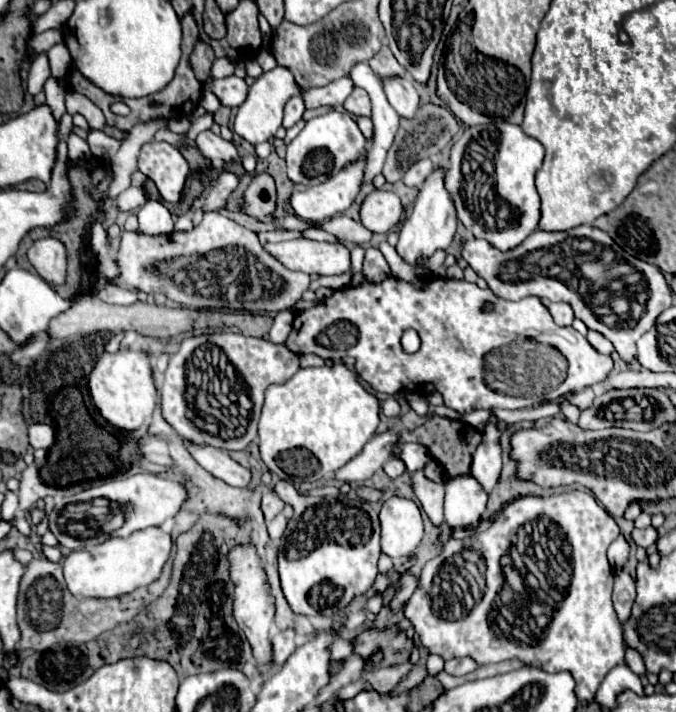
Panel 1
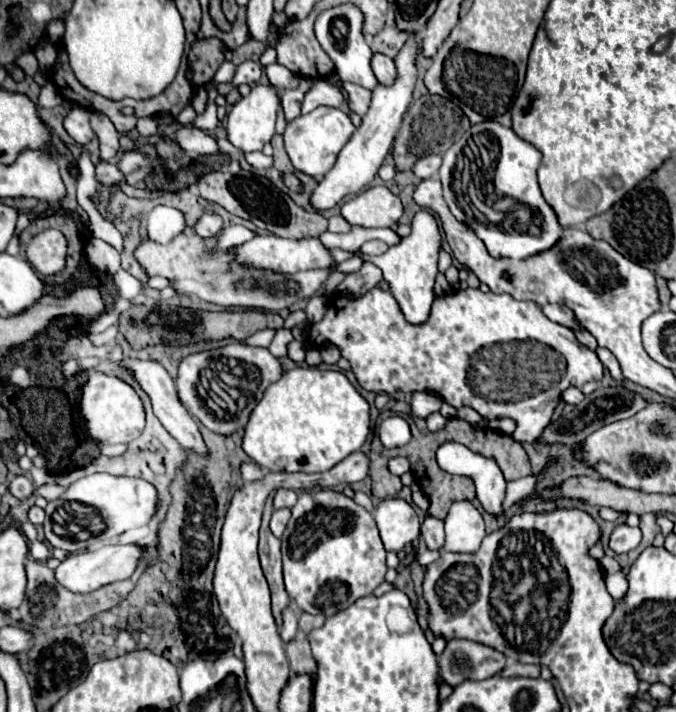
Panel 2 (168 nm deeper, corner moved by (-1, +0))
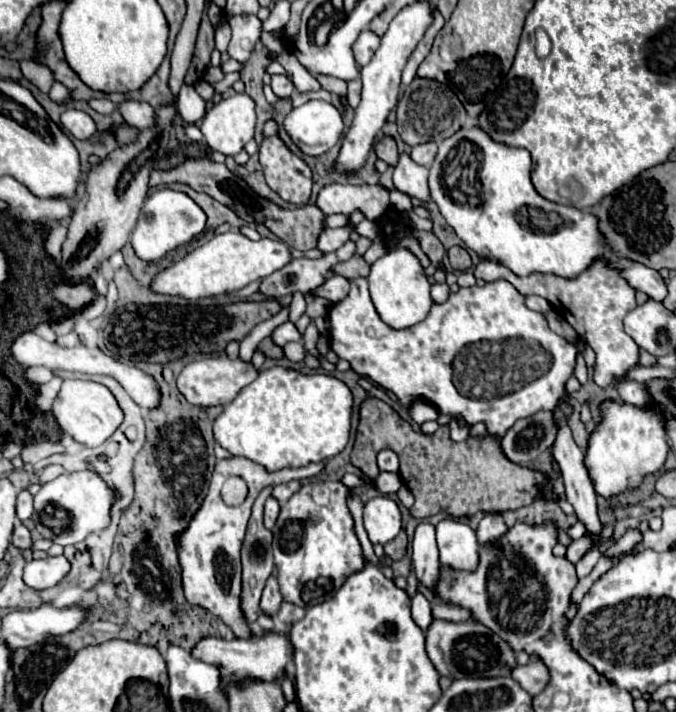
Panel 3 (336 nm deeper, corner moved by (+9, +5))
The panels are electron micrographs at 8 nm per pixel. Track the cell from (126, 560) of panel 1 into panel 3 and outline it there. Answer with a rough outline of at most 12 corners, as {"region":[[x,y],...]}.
{"region":[[66,556],[32,560],[24,582],[44,590],[56,586],[70,572]]}

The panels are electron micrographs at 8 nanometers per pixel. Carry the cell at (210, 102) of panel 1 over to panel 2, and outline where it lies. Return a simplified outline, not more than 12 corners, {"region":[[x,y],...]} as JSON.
{"region":[[252,59],[238,65],[232,83],[220,85],[226,95],[230,87],[254,85],[262,77],[262,65]]}

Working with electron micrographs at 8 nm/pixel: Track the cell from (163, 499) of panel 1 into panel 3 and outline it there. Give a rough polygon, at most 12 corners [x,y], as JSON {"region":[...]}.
{"region":[[94,470],[62,474],[34,496],[68,510],[72,524],[58,534],[76,544],[110,526],[120,498]]}

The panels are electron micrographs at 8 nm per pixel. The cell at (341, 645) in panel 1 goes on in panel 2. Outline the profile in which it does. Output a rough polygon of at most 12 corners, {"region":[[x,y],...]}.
{"region":[[288,641],[286,653],[296,675],[312,675],[316,661],[308,641]]}

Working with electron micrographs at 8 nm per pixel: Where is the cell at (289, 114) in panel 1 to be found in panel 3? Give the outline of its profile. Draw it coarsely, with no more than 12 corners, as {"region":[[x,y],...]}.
{"region":[[272,76],[272,90],[278,98],[290,98],[296,88],[292,80]]}

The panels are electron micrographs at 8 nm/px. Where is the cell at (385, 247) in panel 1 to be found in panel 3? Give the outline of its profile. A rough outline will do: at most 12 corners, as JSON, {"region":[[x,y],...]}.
{"region":[[356,242],[316,260],[296,258],[260,282],[258,292],[278,300],[310,292],[332,264],[350,260]]}

